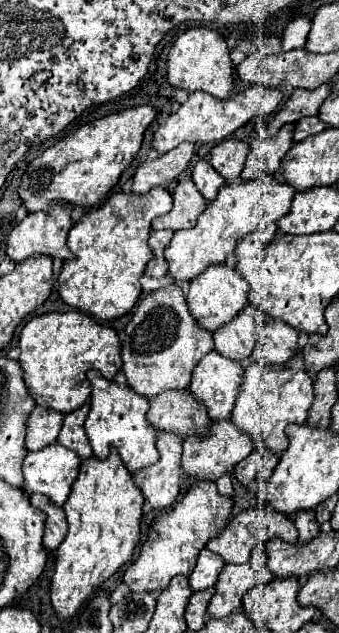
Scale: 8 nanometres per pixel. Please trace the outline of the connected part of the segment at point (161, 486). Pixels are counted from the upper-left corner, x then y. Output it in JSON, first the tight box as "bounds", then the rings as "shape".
{"bounds":[134,434,182,508],"shape":[[[158,434],[156,448],[160,452],[160,460],[148,468],[142,468],[134,474],[134,484],[142,490],[144,500],[156,508],[168,508],[174,504],[178,496],[178,480],[180,480],[180,456],[182,456],[182,440],[176,434]]]}

